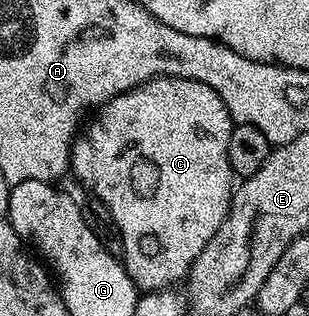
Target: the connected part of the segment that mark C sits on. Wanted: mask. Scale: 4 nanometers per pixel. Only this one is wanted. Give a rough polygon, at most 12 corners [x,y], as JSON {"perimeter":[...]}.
{"perimeter":[[115,96],[69,157],[141,292],[176,287],[233,202],[227,104]]}

